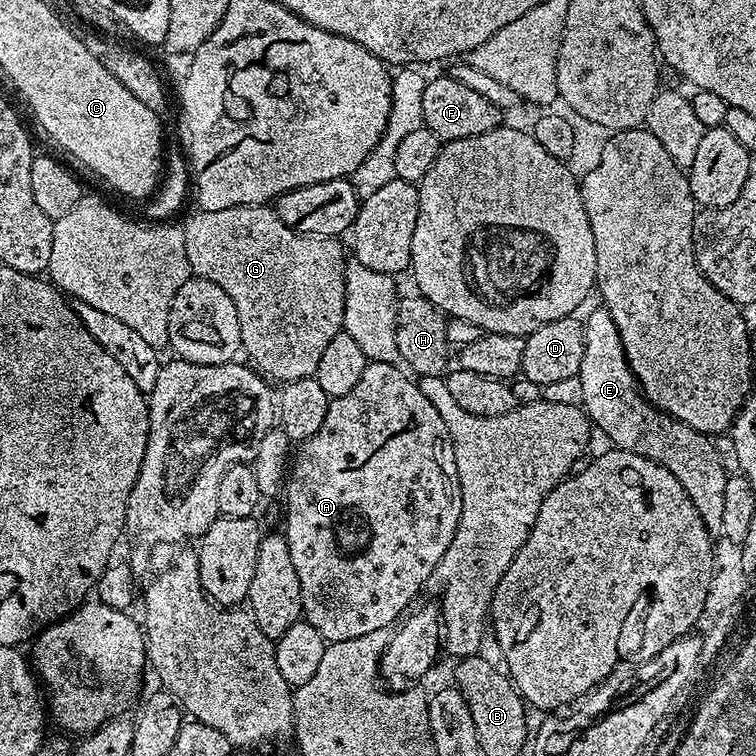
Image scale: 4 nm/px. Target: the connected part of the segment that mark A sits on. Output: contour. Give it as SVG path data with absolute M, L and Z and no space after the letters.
M373 360L368 363L366 370L362 370L362 378L358 378L354 390L329 399L326 418L322 426L318 426L318 434L303 441L297 448L300 449L297 452L295 449L290 473L286 478L288 513L284 516L282 534L288 540L290 558L294 561L294 571L298 573L304 607L303 619L314 626L314 630L318 630L318 634L322 634L328 644L362 638L362 634L371 634L373 630L391 629L409 611L408 603L419 594L420 587L431 581L434 566L442 562L442 554L446 554L450 542L454 542L454 530L458 530L458 518L462 518L458 462L454 462L454 446L446 430L446 422L442 422L442 414L434 410L430 398L422 394L419 383L403 367Z

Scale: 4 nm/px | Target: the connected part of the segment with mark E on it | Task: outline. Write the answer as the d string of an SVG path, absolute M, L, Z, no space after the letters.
M597 306L588 317L583 317L584 333L586 334L586 351L582 353L582 366L578 379L581 382L582 407L588 413L589 421L609 440L609 445L615 446L621 452L638 454L674 474L678 482L682 482L682 490L694 502L694 510L702 518L709 536L713 538L723 537L722 513L723 504L726 503L726 482L730 475L729 469L724 469L724 460L720 452L711 444L705 433L686 426L680 420L675 420L667 412L656 408L644 397L640 391L640 383L632 373L632 368L626 358L626 350L622 346L622 338L618 334L618 326L614 326L614 318L610 318L607 308Z

